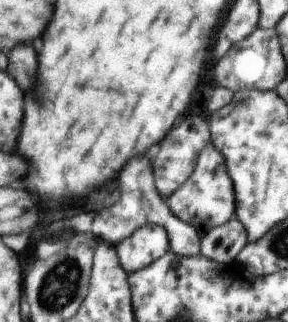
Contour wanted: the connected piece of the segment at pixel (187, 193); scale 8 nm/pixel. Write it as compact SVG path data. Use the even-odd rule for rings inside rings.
M211 141L199 152L193 174L165 201L169 210L179 220L197 226L197 230L203 230L199 234L204 236L208 230L223 226L233 218L236 211L233 181L227 172L221 152L211 144Z

